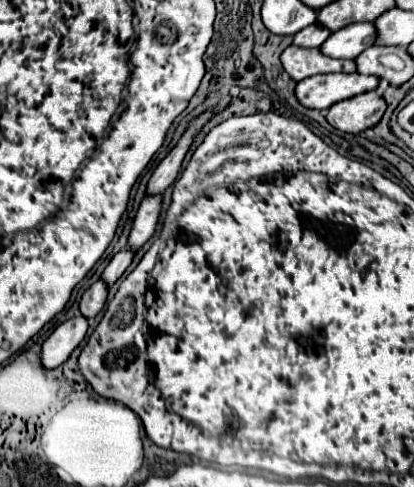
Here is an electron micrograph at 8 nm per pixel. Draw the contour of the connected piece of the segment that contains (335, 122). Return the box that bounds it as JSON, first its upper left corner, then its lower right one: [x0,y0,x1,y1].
[327,92,387,134]

